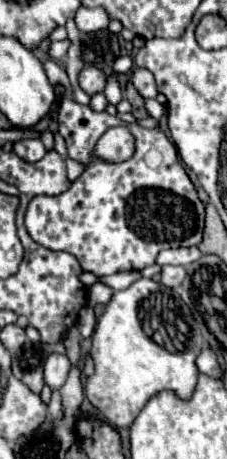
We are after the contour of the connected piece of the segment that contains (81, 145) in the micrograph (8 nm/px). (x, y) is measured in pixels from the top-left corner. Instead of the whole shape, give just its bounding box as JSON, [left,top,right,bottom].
[25,97,205,277]

